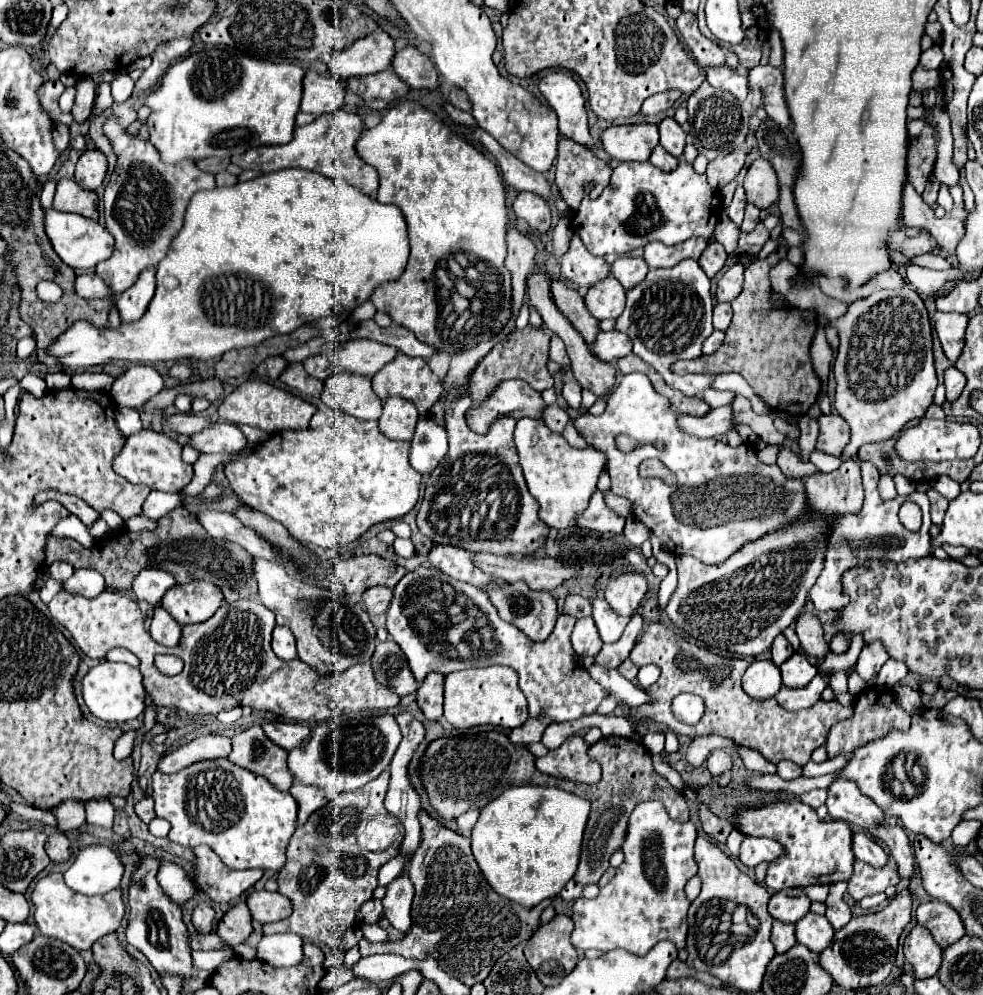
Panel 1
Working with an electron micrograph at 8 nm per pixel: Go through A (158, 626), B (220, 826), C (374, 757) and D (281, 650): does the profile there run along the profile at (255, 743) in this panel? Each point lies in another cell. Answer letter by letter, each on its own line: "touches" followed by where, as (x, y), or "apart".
A: apart
B: touches (257, 774)
C: touches (288, 765)
D: apart

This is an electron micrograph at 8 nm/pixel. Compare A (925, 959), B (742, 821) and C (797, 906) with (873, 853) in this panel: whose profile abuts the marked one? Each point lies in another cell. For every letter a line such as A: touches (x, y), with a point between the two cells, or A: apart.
A: apart
B: touches (851, 846)
C: apart

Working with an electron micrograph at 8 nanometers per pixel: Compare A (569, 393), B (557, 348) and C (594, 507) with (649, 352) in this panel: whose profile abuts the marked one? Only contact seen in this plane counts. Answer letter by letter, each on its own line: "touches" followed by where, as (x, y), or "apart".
A: apart
B: apart
C: apart

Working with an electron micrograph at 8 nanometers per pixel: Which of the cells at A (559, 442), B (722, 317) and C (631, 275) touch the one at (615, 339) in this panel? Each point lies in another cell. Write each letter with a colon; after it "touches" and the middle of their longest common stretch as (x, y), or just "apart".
A: apart
B: apart
C: apart

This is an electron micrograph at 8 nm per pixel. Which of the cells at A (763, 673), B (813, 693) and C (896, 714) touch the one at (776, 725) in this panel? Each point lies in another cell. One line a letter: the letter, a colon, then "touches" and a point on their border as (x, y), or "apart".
A: touches (746, 692)
B: touches (793, 710)
C: touches (837, 722)

